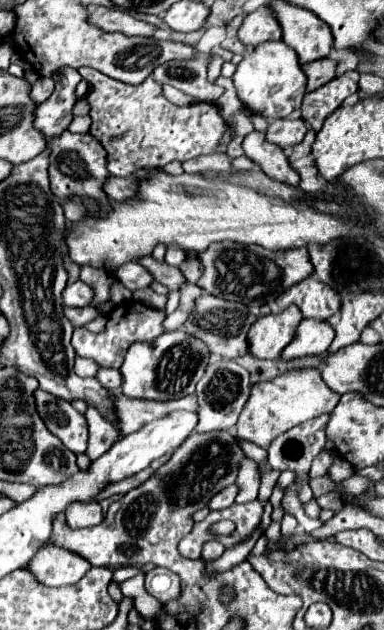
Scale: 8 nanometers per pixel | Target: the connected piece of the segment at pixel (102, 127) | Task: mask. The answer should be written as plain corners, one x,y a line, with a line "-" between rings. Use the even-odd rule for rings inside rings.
80,67
78,73
90,83
90,93
86,97
92,117
90,133
108,153
106,169
110,175
128,177
140,167
164,167
174,159
186,161
198,155
214,153
220,147
228,125
214,103
178,107
164,97
162,85
152,77
140,85
128,85
114,81
92,67

